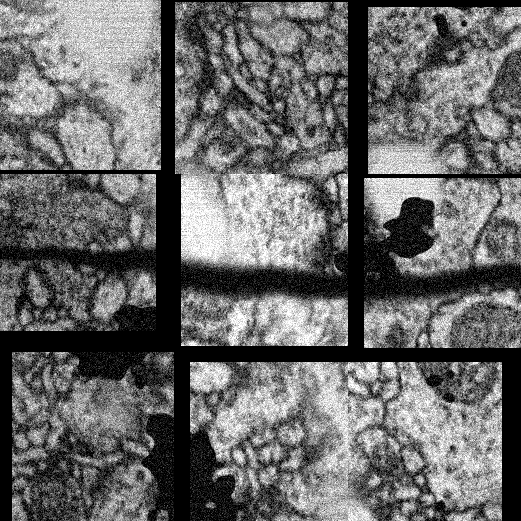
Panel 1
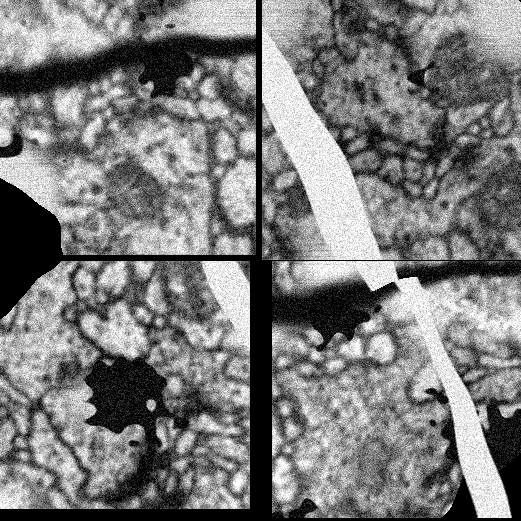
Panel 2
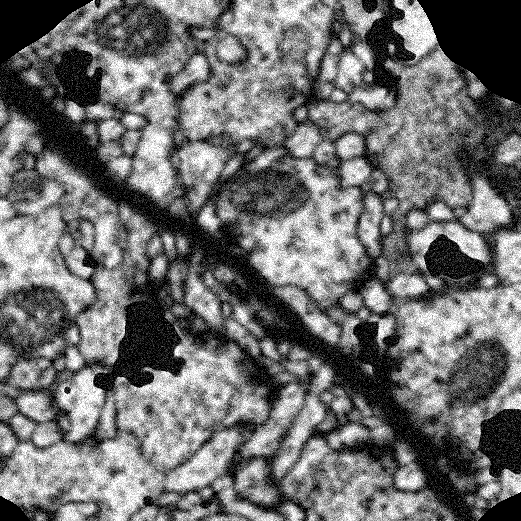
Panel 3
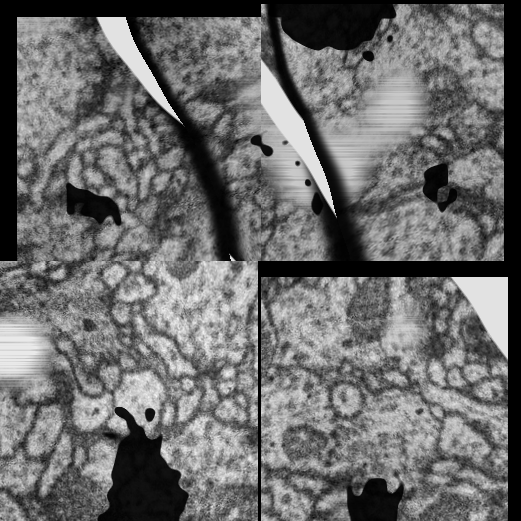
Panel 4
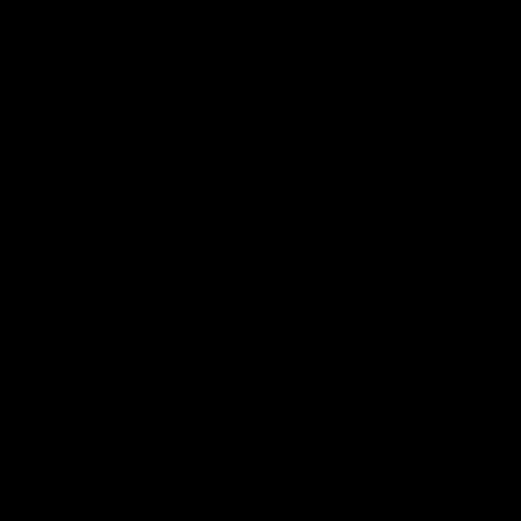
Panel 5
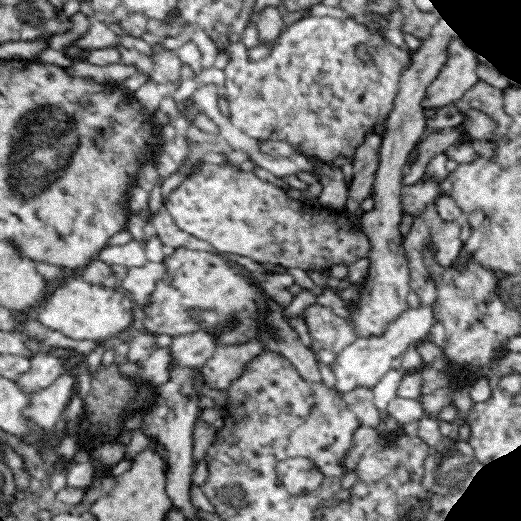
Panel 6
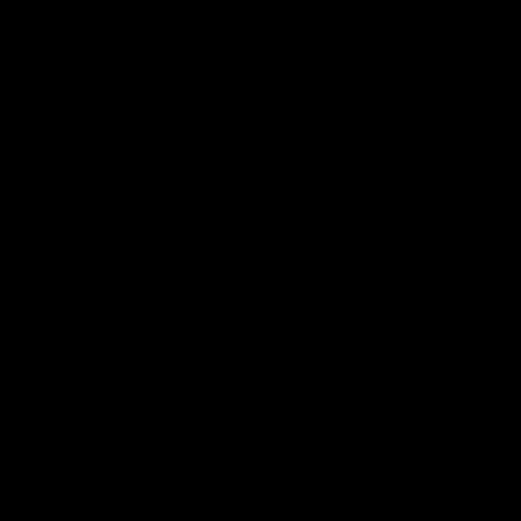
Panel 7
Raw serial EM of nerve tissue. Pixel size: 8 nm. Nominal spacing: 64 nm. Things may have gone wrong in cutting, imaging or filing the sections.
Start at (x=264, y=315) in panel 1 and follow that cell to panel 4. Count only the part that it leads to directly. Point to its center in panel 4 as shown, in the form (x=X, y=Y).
(x=462, y=439)

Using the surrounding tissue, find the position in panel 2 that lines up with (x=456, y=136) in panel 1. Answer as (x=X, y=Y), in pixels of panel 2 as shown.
(x=31, y=464)

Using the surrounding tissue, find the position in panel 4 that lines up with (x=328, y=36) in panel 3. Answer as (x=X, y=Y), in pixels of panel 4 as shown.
(x=279, y=465)

